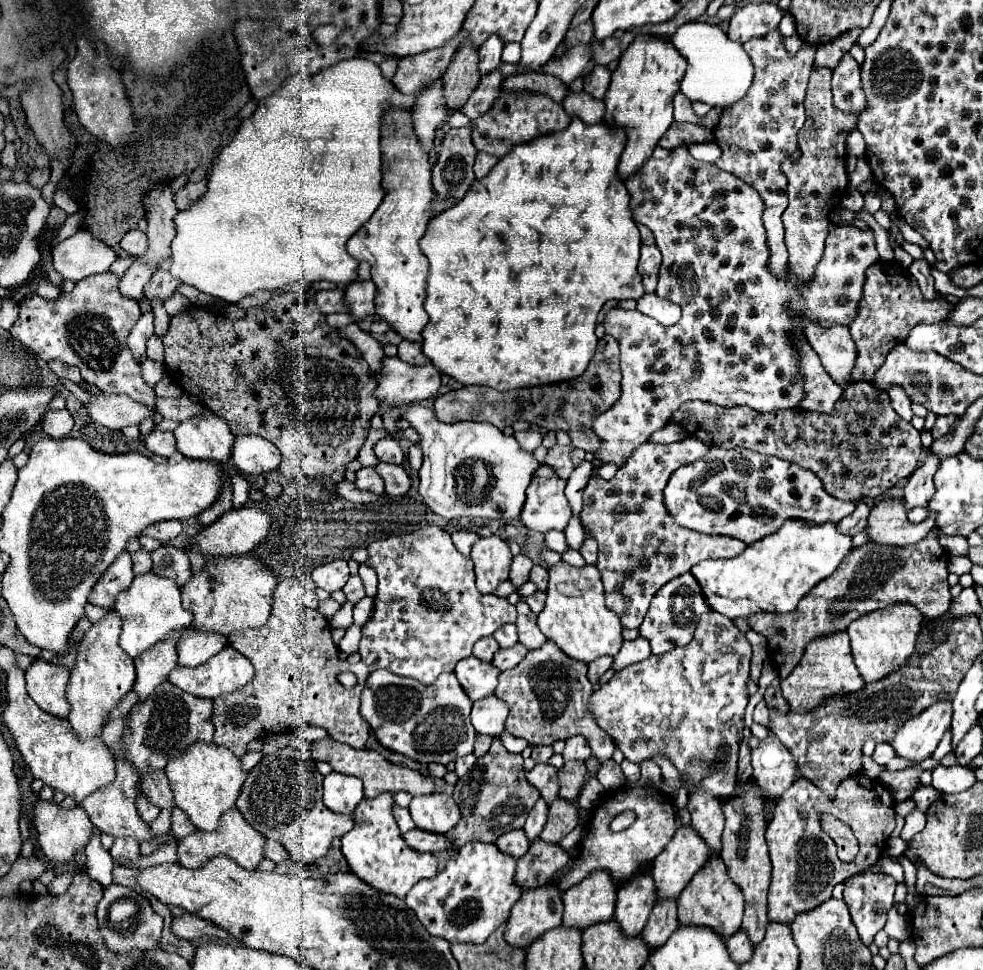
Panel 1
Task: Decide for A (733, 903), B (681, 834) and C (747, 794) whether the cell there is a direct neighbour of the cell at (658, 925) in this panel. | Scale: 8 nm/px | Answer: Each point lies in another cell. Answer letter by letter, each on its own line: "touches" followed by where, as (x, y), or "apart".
A: touches (677, 912)
B: touches (668, 898)
C: apart

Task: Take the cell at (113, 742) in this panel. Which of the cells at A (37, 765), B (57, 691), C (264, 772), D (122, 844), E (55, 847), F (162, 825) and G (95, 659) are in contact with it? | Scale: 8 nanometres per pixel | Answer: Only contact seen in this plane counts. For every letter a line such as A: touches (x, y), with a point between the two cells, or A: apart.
A: touches (114, 773)
B: apart
C: apart
D: touches (128, 836)
E: touches (87, 815)
F: touches (153, 833)
G: touches (102, 727)

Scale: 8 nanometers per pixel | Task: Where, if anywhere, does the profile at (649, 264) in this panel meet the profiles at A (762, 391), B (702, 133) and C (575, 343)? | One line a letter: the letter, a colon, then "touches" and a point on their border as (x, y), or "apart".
A: touches (659, 266)
B: apart
C: touches (638, 269)

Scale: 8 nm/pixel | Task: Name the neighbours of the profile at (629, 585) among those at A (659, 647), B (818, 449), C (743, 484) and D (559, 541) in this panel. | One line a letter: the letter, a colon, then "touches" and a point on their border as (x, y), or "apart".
A: touches (656, 592)
B: touches (700, 440)
C: touches (691, 528)
D: apart

